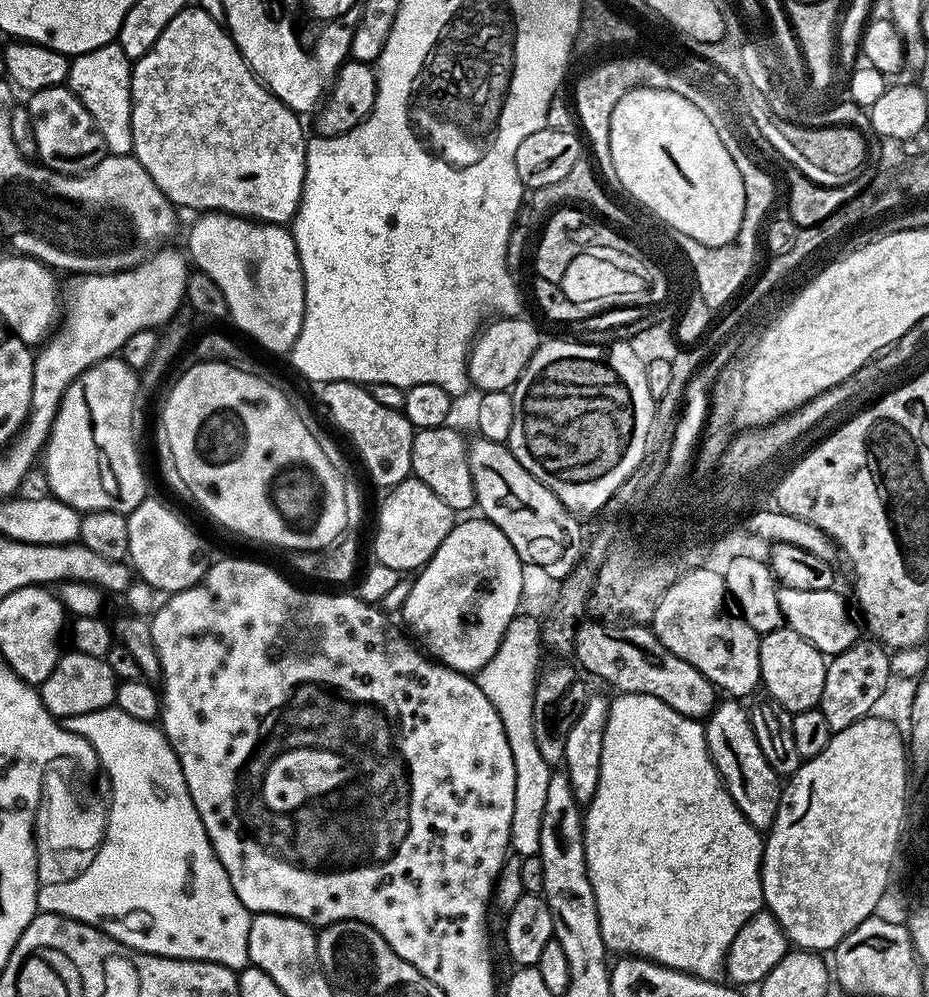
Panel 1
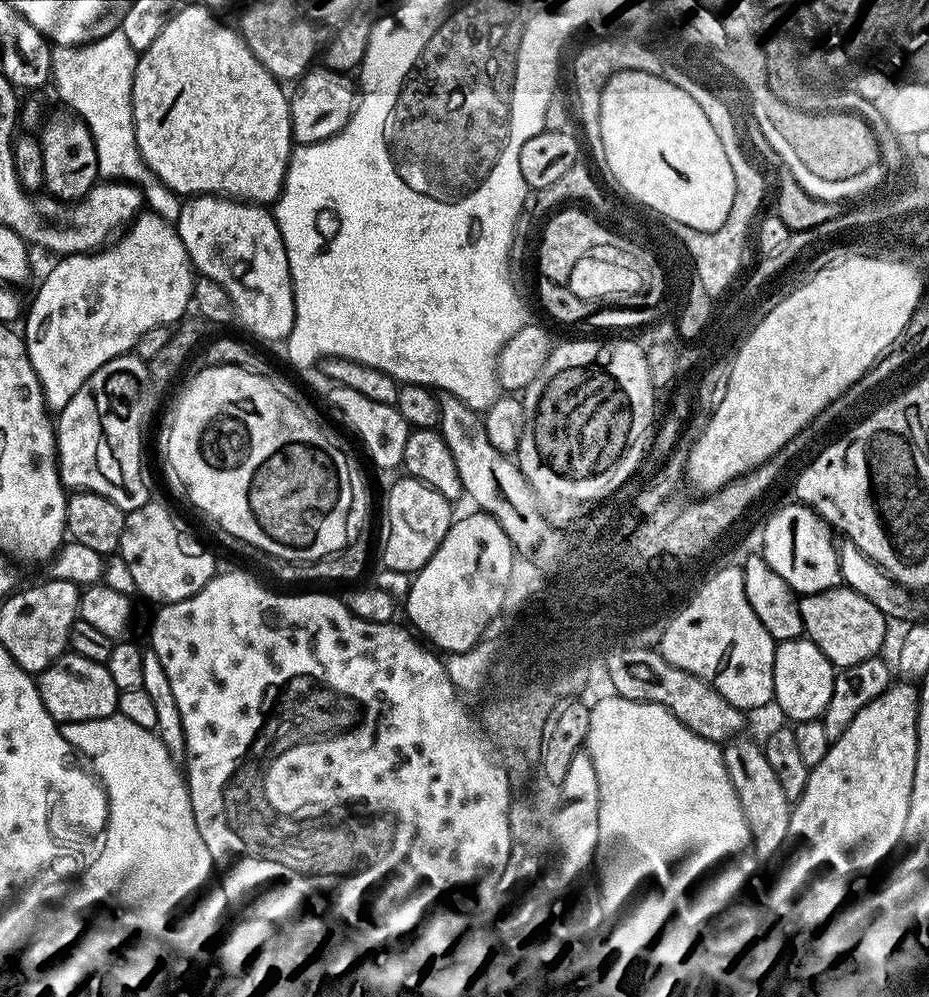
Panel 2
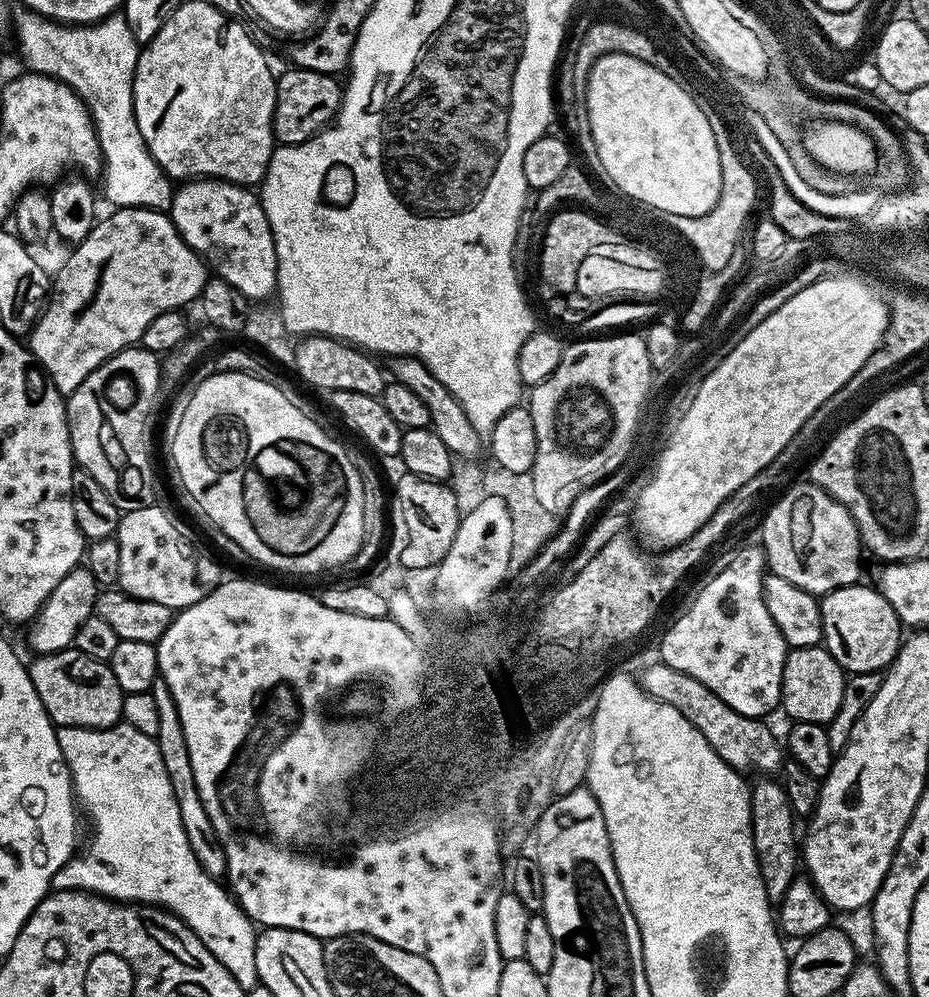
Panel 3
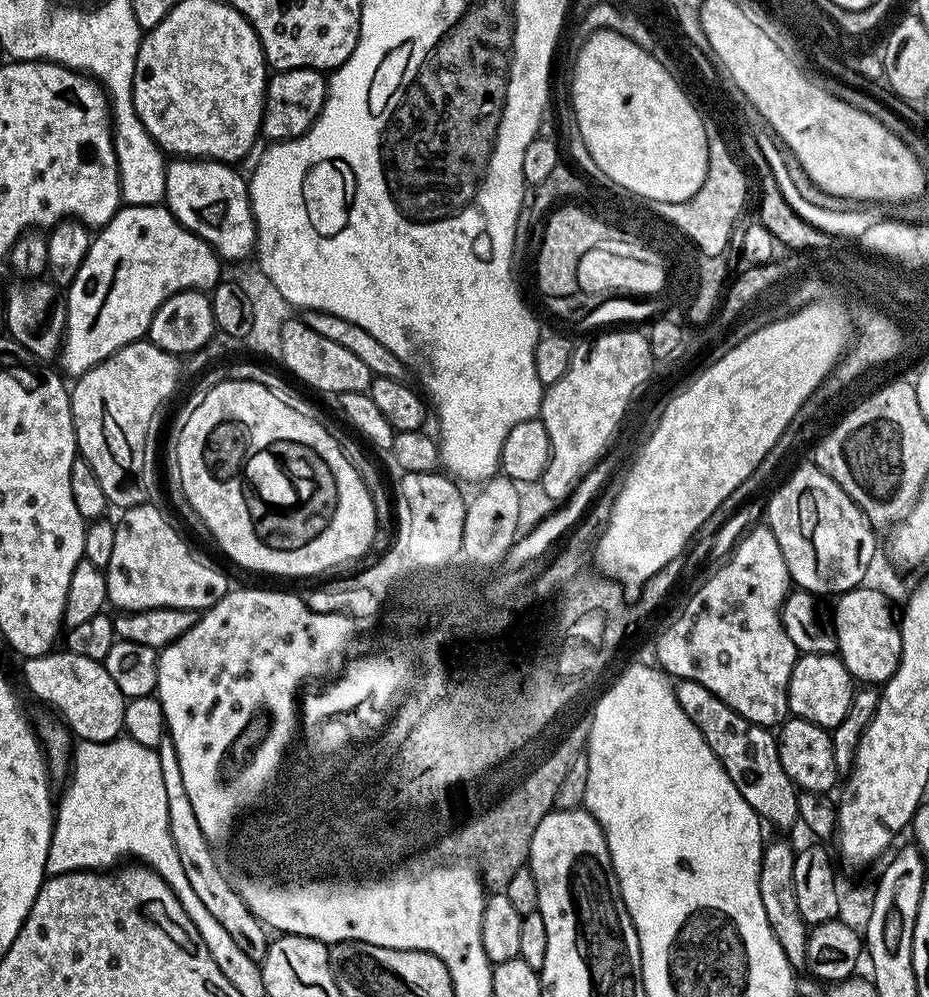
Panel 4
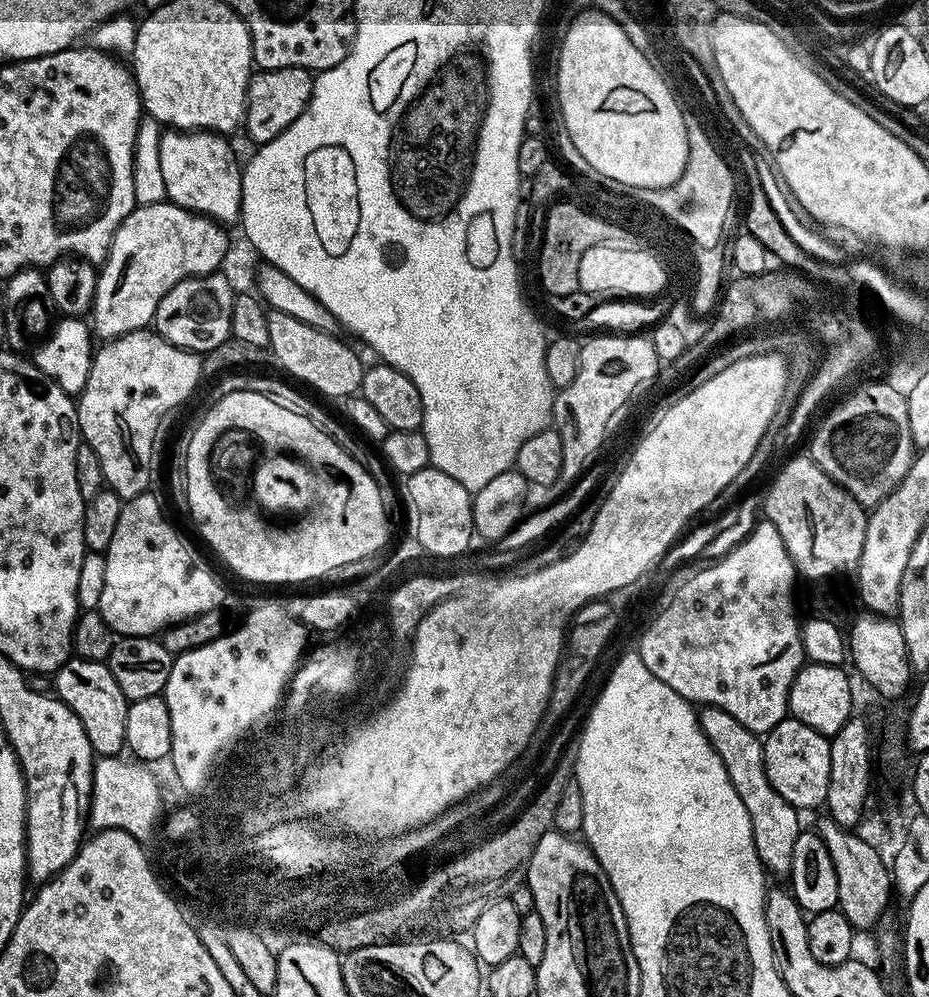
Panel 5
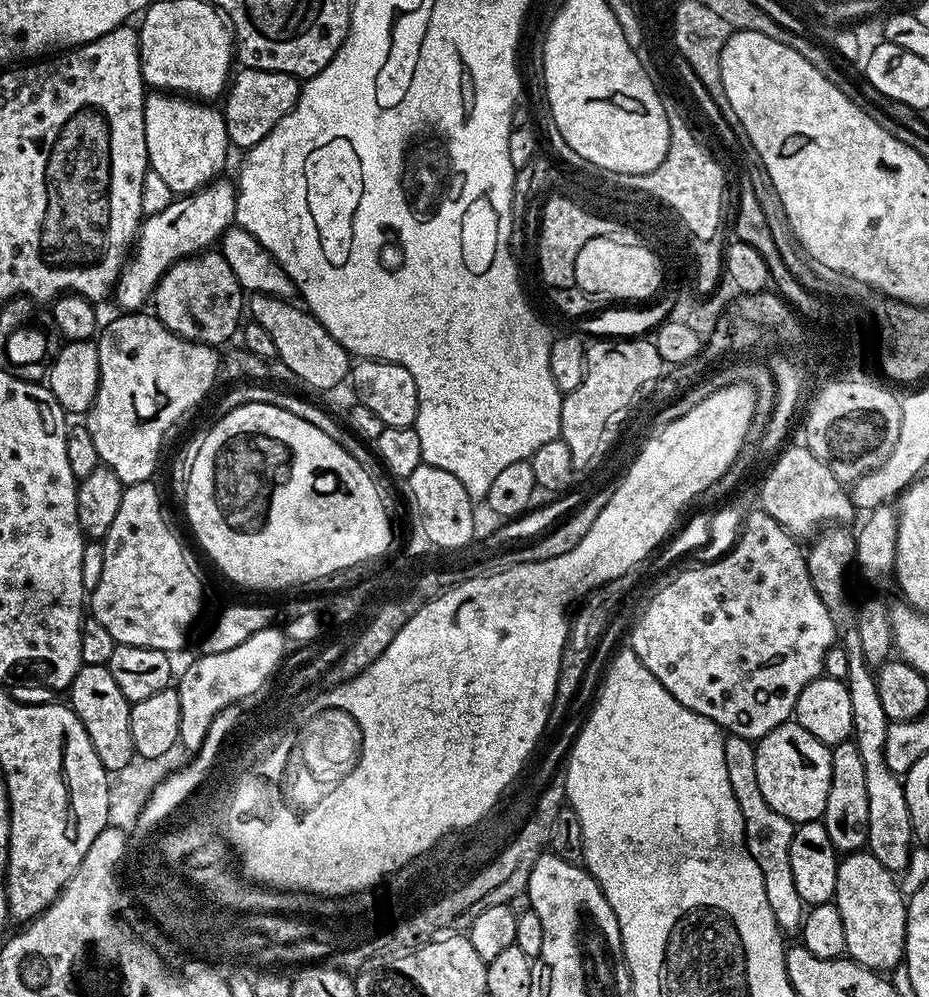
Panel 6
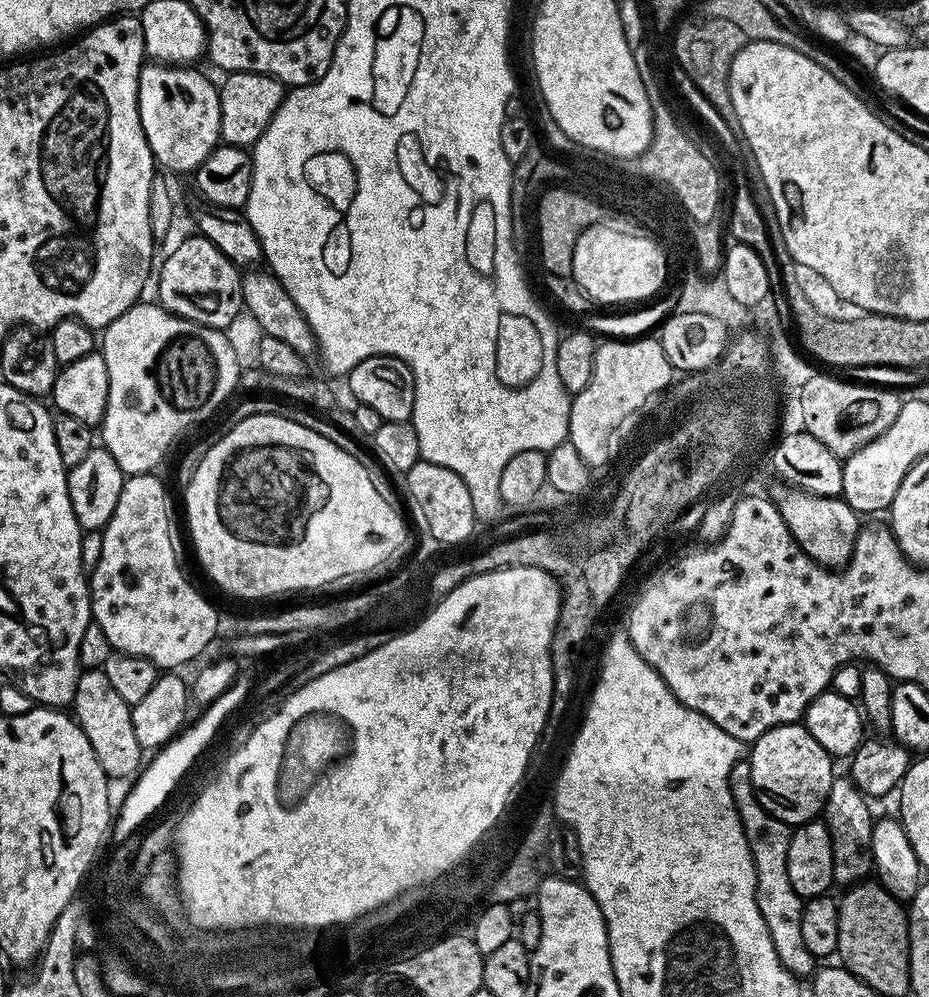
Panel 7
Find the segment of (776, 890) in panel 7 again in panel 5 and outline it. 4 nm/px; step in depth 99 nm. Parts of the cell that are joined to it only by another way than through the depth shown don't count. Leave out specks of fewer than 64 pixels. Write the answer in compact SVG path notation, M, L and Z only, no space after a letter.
M704 706L699 709L700 728L708 736L712 749L722 758L722 766L726 766L726 774L742 798L742 806L746 806L746 814L750 814L756 857L769 873L787 877L792 870L794 858L794 842L798 842L798 834L802 831L801 813L792 808L770 786L764 769L764 745L761 737L751 732L734 714L726 714L726 710Z

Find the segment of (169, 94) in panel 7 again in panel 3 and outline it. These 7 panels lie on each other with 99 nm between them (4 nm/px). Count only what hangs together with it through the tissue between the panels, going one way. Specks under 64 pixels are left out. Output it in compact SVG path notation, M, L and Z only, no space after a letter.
M197 178L181 183L179 187L172 193L172 207L170 209L172 224L180 231L180 237L188 243L193 250L204 260L209 269L215 275L222 277L226 282L230 282L230 286L234 286L234 290L242 290L242 294L249 302L264 302L268 295L276 292L276 251L274 250L274 238L270 230L270 222L266 218L266 214L260 205L259 195L255 191L249 190L247 187L239 184L227 184L224 180L209 180L207 178Z

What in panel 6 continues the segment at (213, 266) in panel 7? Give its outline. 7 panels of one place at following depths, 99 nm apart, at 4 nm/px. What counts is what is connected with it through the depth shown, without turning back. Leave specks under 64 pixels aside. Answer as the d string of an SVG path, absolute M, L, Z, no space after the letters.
M205 250L179 260L166 270L154 293L154 315L174 334L199 344L227 345L241 327L240 311L246 308L246 292L241 288L226 258L219 250Z

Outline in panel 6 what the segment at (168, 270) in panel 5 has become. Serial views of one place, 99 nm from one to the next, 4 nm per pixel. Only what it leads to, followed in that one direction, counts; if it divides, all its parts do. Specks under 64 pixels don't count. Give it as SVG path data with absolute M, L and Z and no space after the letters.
M217 178L212 181L210 184L205 184L203 188L199 188L197 192L191 193L191 194L184 194L181 195L179 198L173 199L173 202L170 206L166 206L166 210L162 210L158 214L154 214L153 216L144 216L139 233L134 241L134 253L136 252L136 257L129 259L127 263L125 263L124 268L120 272L119 278L116 280L116 283L114 285L114 297L116 296L116 300L118 303L121 304L121 309L124 310L140 310L143 309L145 306L144 303L149 303L150 297L155 293L156 290L156 283L159 282L159 280L164 277L166 274L166 270L171 266L172 264L176 264L179 262L179 260L185 260L188 256L195 256L198 252L203 252L205 250L211 249L213 245L219 241L220 237L223 235L225 231L227 231L228 228L231 228L232 225L236 224L236 193L238 191L237 185L235 183L232 184L228 180L223 180L224 178Z

